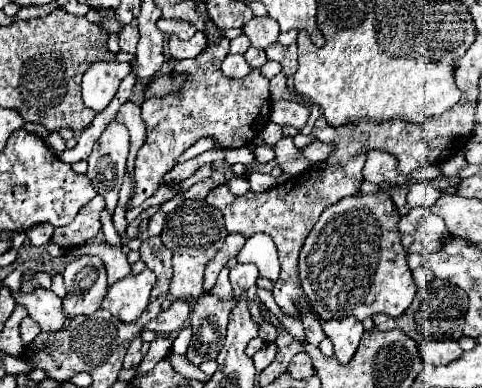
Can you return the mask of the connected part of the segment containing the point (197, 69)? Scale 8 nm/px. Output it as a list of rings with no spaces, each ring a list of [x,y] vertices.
[[[222,37],[214,45],[206,47],[206,51],[212,53],[200,53],[200,57],[178,61],[174,75],[186,75],[182,87],[166,97],[150,97],[142,103],[142,119],[146,121],[148,137],[144,147],[138,151],[134,169],[136,191],[130,199],[130,207],[144,203],[160,187],[166,169],[176,165],[178,155],[192,147],[198,139],[212,137],[222,149],[238,149],[250,145],[270,121],[270,81],[260,73],[260,69],[252,69],[252,73],[244,79],[224,77],[220,65],[228,49],[230,41]]]

